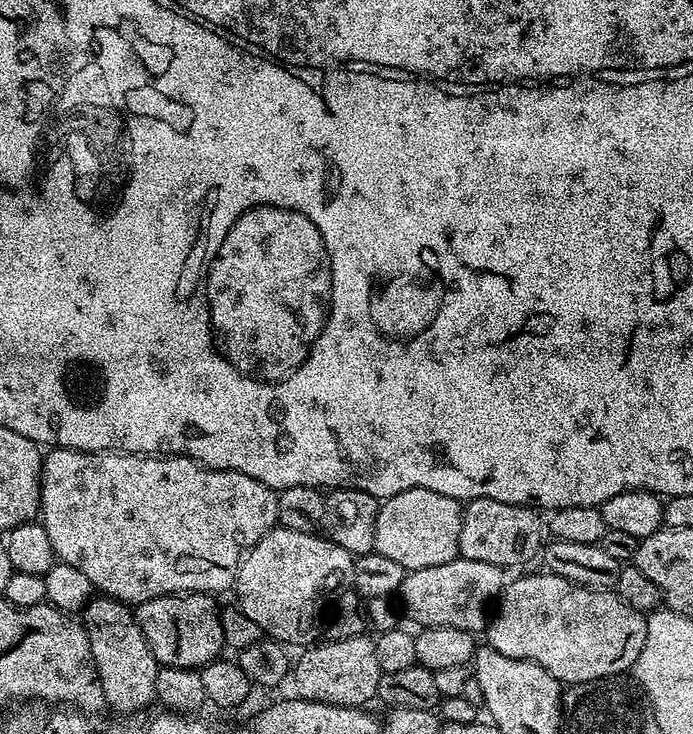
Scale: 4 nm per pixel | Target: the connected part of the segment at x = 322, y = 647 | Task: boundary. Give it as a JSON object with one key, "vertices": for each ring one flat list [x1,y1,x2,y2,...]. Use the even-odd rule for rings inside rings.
{"vertices":[[365,634,341,640,325,639,323,643,305,647,297,660,295,657,290,676,293,681,296,679,296,688,300,691,297,693,303,699,334,706,358,708,371,705,371,700,377,699,376,691,382,675,378,654,374,654,375,639]]}

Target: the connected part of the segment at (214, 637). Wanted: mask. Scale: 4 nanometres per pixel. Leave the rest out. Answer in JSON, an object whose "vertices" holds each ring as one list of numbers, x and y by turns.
{"vertices":[[173,594,159,596,139,605,140,629,157,665,199,670,225,651,220,621,221,609,216,608,212,600,215,599,208,594]]}

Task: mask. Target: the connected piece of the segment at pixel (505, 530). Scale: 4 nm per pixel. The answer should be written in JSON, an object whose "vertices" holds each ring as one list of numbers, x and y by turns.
{"vertices":[[478,498,467,501,463,505,464,517,462,518,462,534,458,534,458,546,460,556,465,560,474,562,490,562,494,566,511,570,515,564,524,564,527,560,537,559,542,548,542,520,539,520,537,509,522,504,507,504,506,502,494,502,494,498]]}

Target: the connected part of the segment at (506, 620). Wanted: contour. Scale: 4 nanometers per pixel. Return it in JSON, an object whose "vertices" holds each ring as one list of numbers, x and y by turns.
{"vertices":[[547,570,539,571,533,576,520,576,505,583,498,597,498,607,486,629,487,647,498,650,498,654,506,654,506,658,529,660,542,666,564,686,627,673,635,665,638,654,642,654,646,642,648,622,645,613,622,602,615,591,583,588,581,584,571,584,566,578]]}

